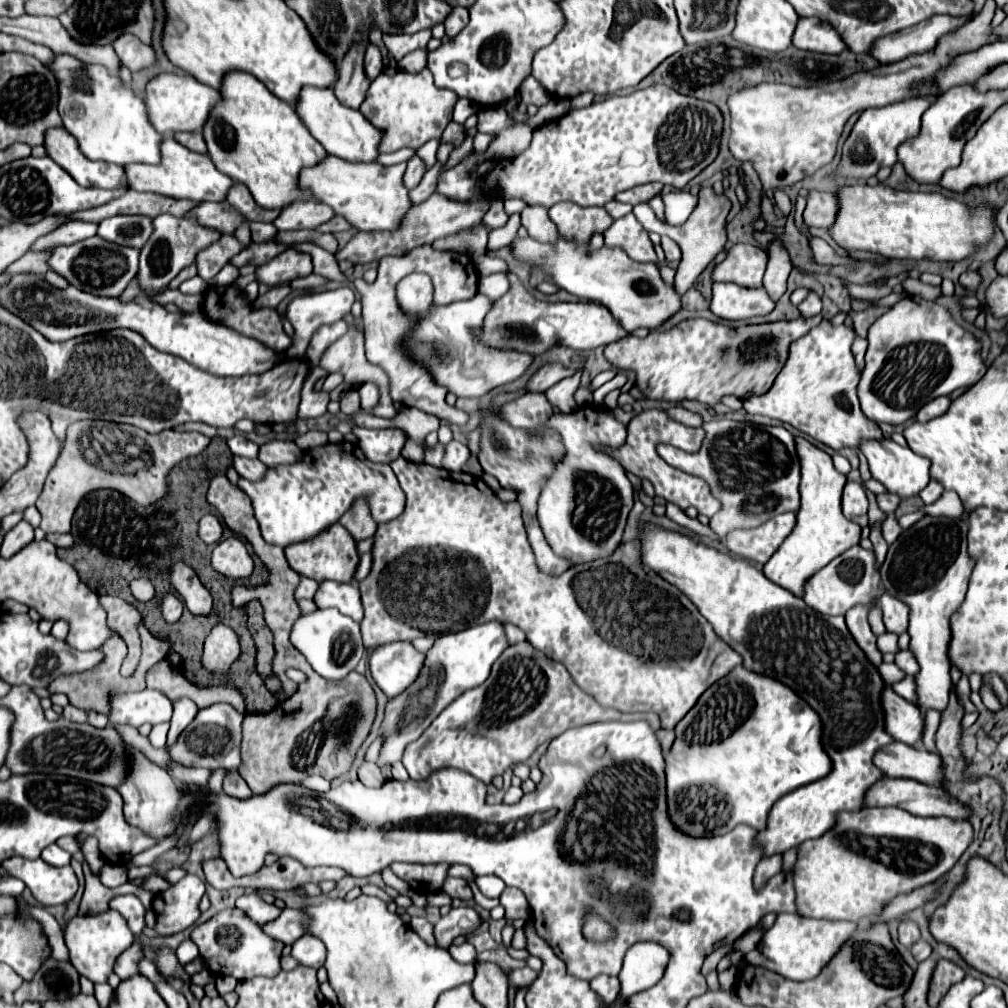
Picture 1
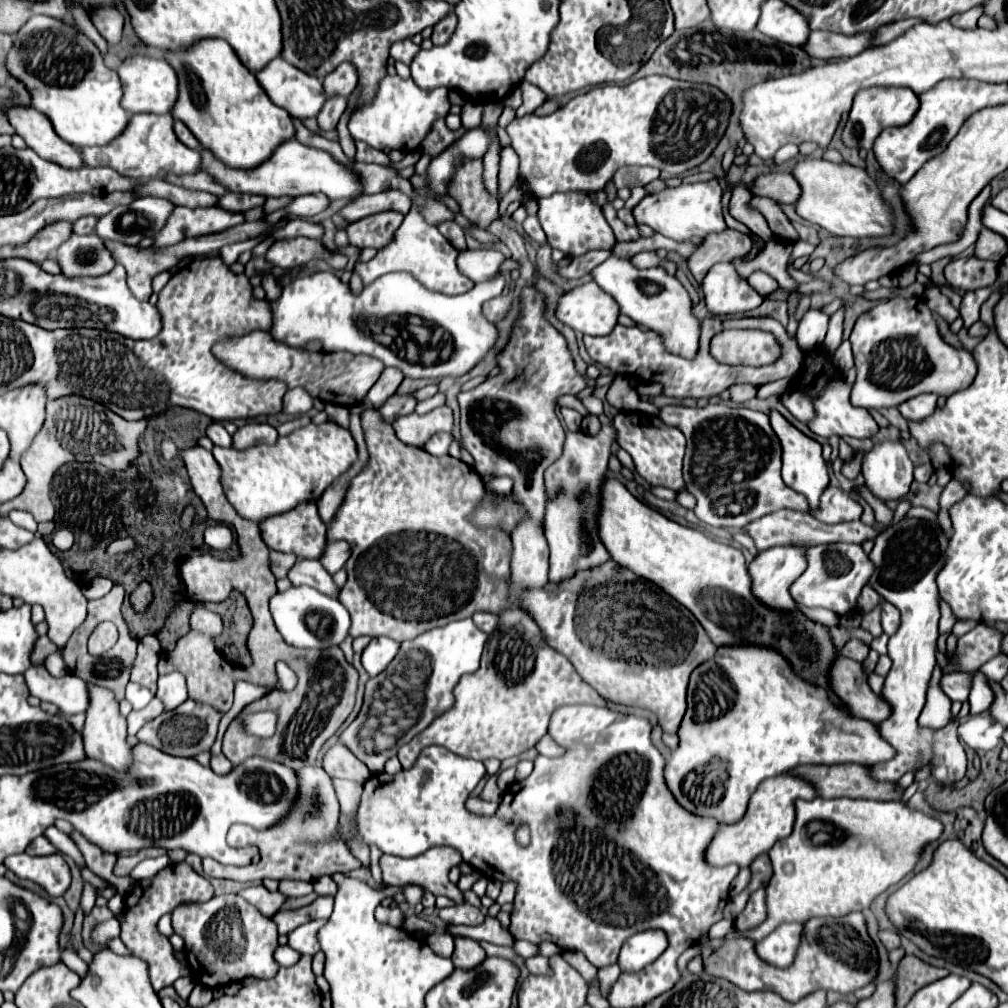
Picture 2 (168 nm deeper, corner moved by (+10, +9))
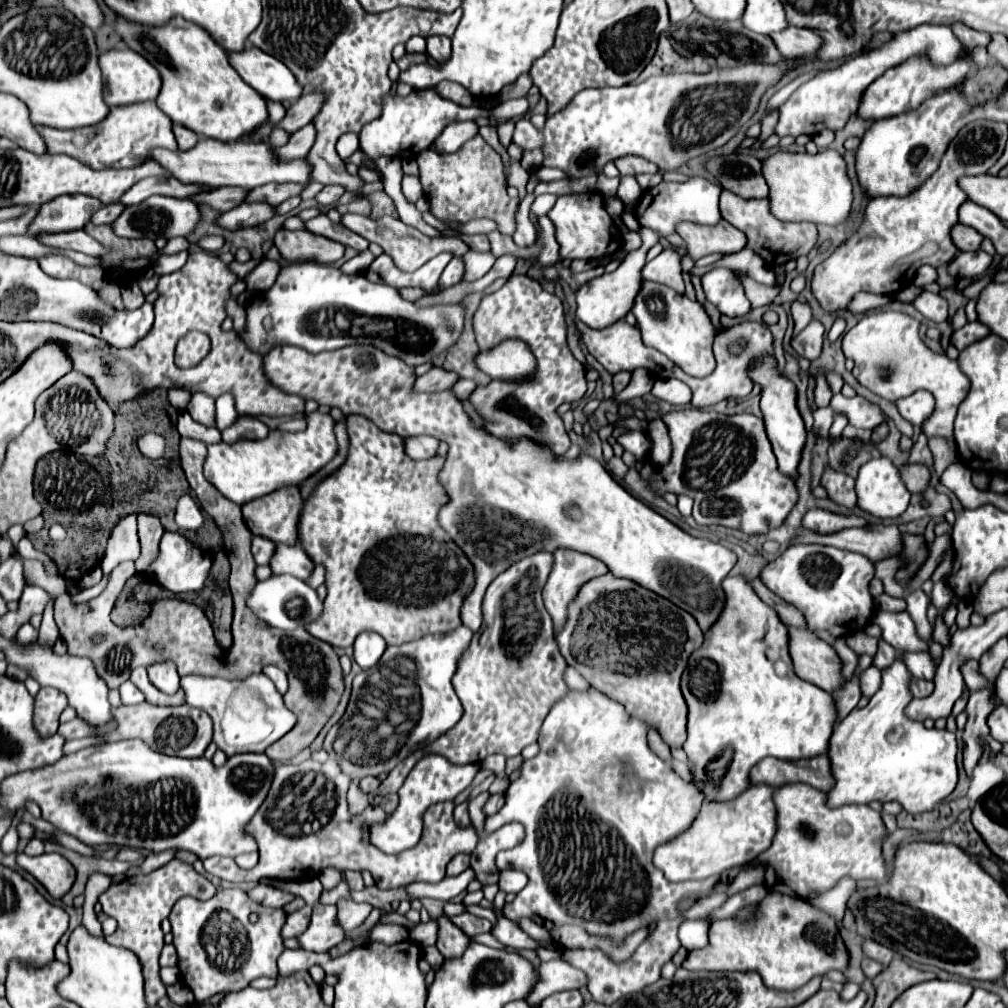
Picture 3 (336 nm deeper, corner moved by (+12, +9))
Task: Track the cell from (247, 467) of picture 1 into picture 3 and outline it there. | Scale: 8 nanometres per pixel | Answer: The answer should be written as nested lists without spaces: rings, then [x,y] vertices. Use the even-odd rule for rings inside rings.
[[[192,395],[188,403],[188,413],[192,415],[194,421],[206,427],[216,427],[216,407],[214,399],[210,399],[208,395]]]

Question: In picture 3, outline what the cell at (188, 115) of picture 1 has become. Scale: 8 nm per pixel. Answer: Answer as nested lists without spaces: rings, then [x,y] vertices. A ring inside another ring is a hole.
[[[112,49],[112,51],[102,53],[98,63],[100,63],[102,75],[106,79],[106,103],[110,107],[156,101],[160,87],[162,87],[162,77],[160,77],[158,69],[150,61],[146,61],[140,53],[136,53],[132,49]]]

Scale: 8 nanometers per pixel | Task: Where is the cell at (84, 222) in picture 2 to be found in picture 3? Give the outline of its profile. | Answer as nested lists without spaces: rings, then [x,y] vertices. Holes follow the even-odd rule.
[[[112,203],[112,205],[104,205],[100,207],[92,217],[90,217],[90,223],[94,225],[110,225],[120,213],[122,213],[122,205],[120,203]]]

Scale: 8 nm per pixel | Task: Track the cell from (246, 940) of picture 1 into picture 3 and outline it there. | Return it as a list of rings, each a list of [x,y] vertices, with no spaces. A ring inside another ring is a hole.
[[[222,889],[208,901],[198,901],[192,897],[182,897],[176,901],[170,913],[174,947],[178,951],[178,967],[182,981],[190,987],[196,1001],[208,999],[218,991],[238,991],[248,987],[252,979],[258,977],[276,977],[278,967],[276,959],[284,951],[280,929],[286,921],[284,909],[268,909],[254,903],[240,889]]]

